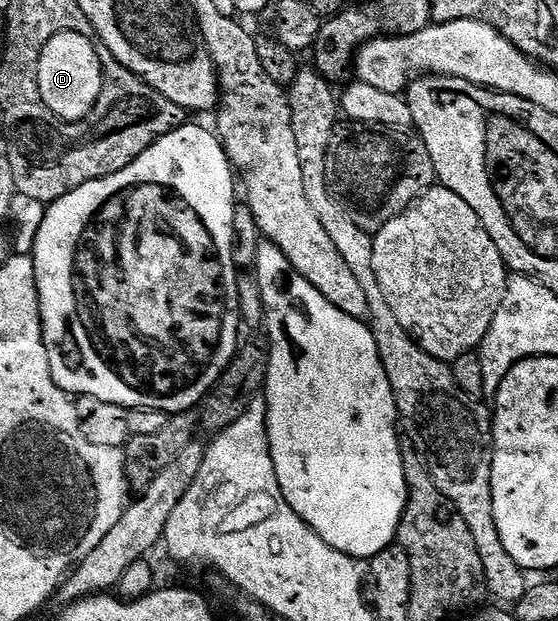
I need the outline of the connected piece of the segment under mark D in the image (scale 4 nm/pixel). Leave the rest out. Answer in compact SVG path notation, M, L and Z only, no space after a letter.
M77 32L56 33L43 48L37 83L38 99L53 118L65 124L82 120L93 109L104 86L104 72L95 42Z

